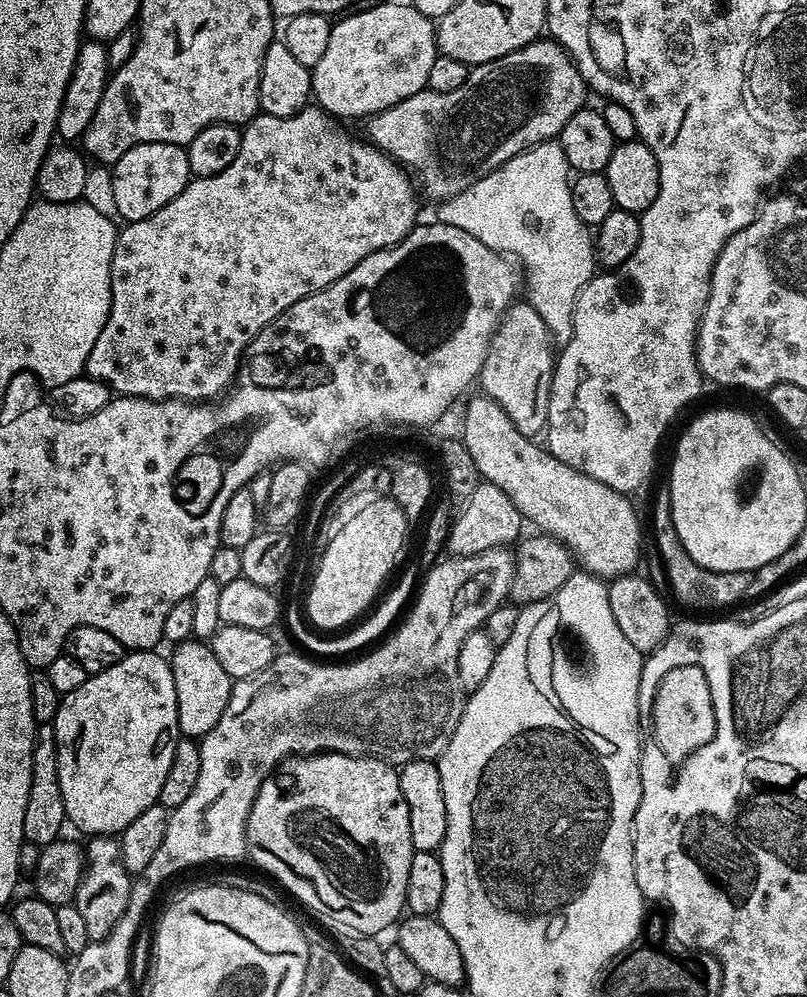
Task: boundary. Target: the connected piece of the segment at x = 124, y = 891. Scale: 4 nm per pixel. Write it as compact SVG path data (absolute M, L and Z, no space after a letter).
M96 834L89 840L92 841L86 844L84 877L76 887L74 903L77 910L86 918L86 934L89 941L93 941L108 936L110 930L114 930L118 918L122 918L132 893L133 877L120 860L119 839L108 834Z

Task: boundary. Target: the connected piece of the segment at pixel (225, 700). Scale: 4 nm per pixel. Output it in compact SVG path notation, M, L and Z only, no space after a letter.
M185 638L175 645L170 655L174 690L178 698L178 722L181 733L188 738L202 738L222 718L222 710L230 702L233 679L222 668L211 643L200 638Z

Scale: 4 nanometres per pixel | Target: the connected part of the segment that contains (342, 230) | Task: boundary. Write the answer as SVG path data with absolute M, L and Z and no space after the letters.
M541 38L502 58L475 65L469 71L466 82L458 86L458 90L449 92L425 90L398 102L390 110L379 112L378 115L371 117L367 121L368 136L381 149L367 144L364 140L359 140L356 136L351 136L348 132L343 132L340 128L335 128L332 125L335 124L333 117L319 106L303 108L293 116L257 114L243 125L238 158L234 158L234 162L230 162L226 170L213 176L197 176L189 179L188 185L170 202L166 202L166 206L162 206L146 218L125 223L124 228L119 229L112 259L112 305L110 314L106 318L106 326L102 326L102 334L98 334L98 342L94 342L94 350L90 350L87 375L94 376L97 380L107 381L108 367L113 360L128 376L116 376L110 380L110 384L117 393L125 396L147 396L150 400L181 398L193 402L204 402L209 398L219 397L233 383L243 354L248 349L248 343L269 324L275 324L282 313L290 306L294 306L294 302L330 286L338 278L354 270L354 266L358 266L362 258L383 248L393 248L395 244L407 238L413 228L417 227L416 192L412 189L407 174L388 156L393 156L398 163L405 164L408 168L413 168L424 179L425 194L430 199L436 200L435 202L443 202L449 200L451 196L458 195L462 190L472 187L475 180L482 179L510 158L525 152L527 148L555 141L566 126L566 122L570 122L570 118L574 118L574 114L585 107L584 92L586 93L584 79L580 71L576 69L572 57L555 40Z

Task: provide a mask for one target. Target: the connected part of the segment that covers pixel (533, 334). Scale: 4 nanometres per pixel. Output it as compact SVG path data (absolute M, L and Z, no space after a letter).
M516 302L500 317L500 324L492 335L478 377L478 388L493 400L495 407L510 422L514 422L523 436L535 437L536 432L545 431L548 422L553 367L554 341L548 333L546 322L542 322L542 314L538 314L530 303Z

